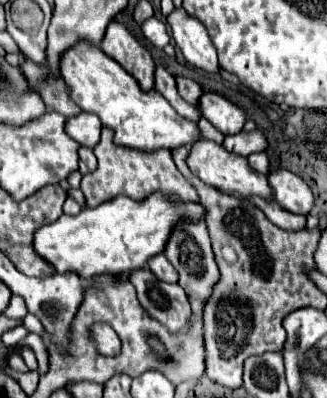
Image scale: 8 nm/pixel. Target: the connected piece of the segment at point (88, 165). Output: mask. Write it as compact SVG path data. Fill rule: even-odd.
M82 146L82 148L78 150L78 154L80 154L80 172L82 172L82 174L88 174L88 172L96 170L96 156L94 156L92 148Z

